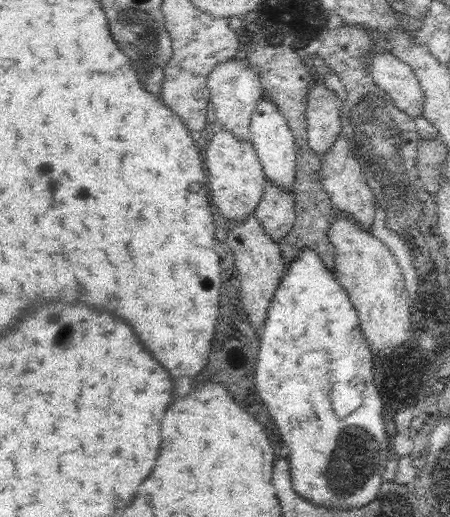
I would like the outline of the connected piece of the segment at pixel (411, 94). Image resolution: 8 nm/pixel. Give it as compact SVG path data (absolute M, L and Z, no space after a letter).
M386 52L369 59L368 72L373 81L384 89L401 112L412 118L424 115L424 93L415 72L396 55Z

